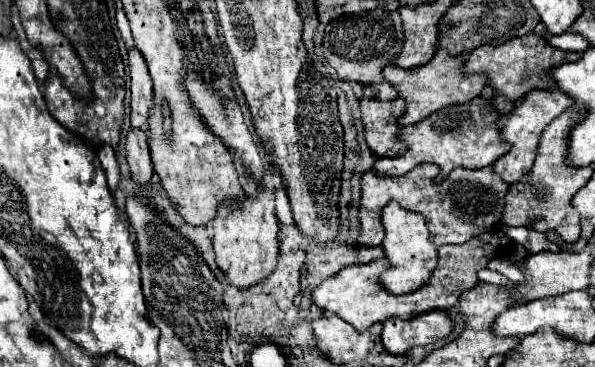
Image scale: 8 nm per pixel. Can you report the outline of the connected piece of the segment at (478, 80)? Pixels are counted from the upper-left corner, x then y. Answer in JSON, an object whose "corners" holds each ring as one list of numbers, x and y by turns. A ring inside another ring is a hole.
{"corners":[[438,49,430,63,414,69,400,69,394,65,388,65,382,69,382,75,386,81,398,91,398,95,406,101,406,109,400,115,400,125,414,125,416,121,426,119,428,115,436,113,438,109,468,103,474,97,480,95,480,91,486,85,486,75,464,75,462,73,462,59,448,55,444,49]]}

